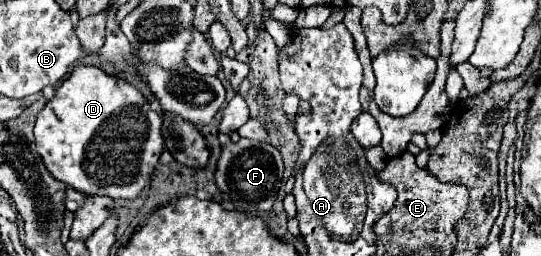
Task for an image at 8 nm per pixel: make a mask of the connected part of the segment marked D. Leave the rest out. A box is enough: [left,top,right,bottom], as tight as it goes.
[35,66,165,200]

